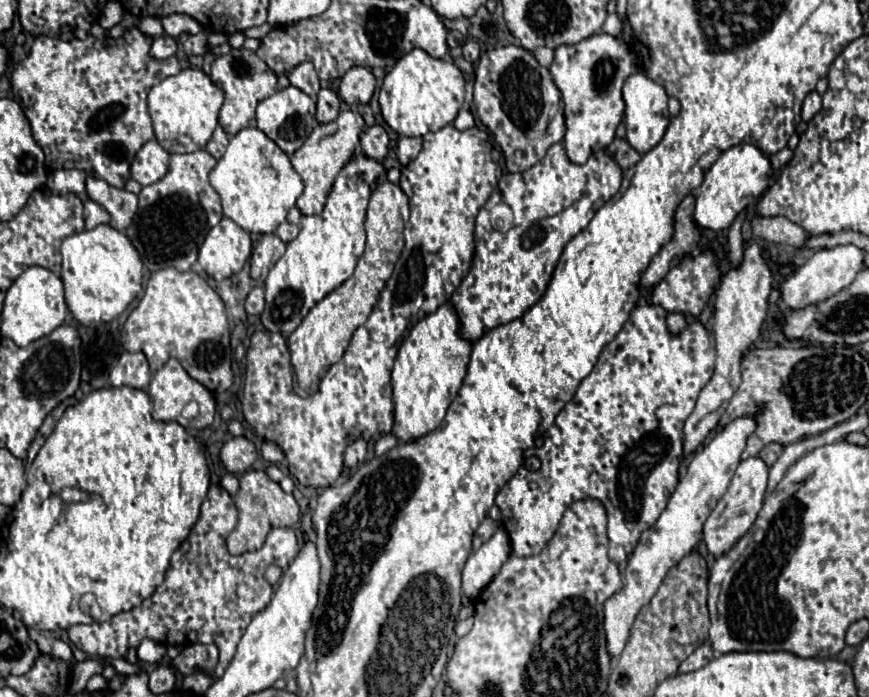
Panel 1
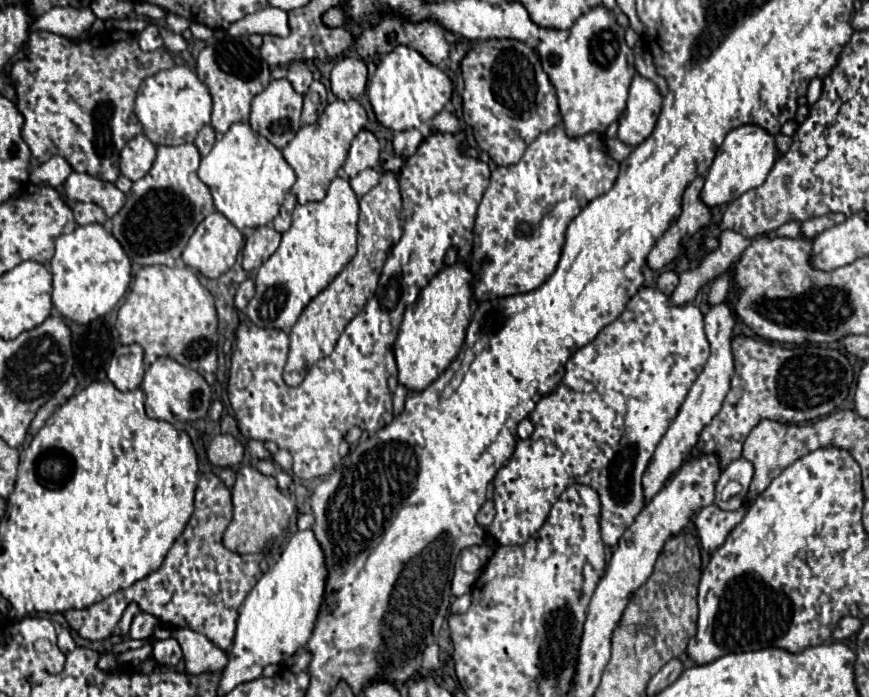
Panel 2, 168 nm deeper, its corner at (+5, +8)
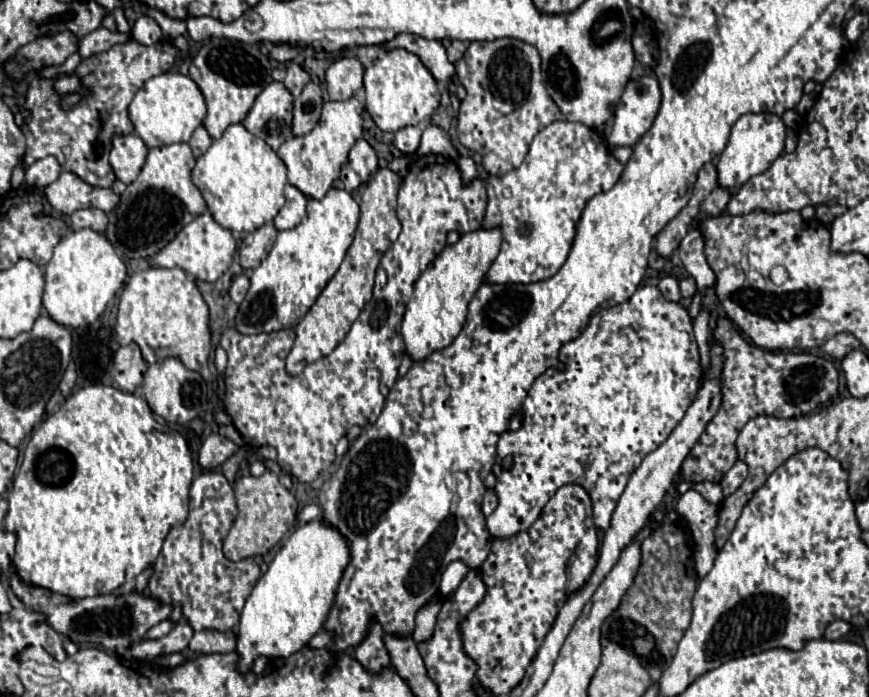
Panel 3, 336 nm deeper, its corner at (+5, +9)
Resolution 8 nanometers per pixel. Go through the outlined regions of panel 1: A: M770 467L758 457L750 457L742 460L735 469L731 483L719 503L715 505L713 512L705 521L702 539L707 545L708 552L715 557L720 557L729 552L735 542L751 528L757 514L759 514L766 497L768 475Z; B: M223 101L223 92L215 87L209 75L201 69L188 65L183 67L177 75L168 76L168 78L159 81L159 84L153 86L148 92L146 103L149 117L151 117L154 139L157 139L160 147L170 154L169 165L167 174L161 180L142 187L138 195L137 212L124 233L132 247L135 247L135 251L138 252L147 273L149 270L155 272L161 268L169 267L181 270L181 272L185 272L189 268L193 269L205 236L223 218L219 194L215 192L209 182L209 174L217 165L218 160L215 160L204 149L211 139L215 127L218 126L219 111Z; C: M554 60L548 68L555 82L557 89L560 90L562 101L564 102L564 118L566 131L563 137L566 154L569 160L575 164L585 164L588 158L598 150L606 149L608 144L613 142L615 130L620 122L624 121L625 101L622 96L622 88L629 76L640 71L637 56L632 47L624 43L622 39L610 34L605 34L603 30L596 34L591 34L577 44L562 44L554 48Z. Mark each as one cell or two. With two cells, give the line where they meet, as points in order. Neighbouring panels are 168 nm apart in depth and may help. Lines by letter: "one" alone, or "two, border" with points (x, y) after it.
A: one
B: two, border (204, 149), (176, 152), (170, 155)
C: one

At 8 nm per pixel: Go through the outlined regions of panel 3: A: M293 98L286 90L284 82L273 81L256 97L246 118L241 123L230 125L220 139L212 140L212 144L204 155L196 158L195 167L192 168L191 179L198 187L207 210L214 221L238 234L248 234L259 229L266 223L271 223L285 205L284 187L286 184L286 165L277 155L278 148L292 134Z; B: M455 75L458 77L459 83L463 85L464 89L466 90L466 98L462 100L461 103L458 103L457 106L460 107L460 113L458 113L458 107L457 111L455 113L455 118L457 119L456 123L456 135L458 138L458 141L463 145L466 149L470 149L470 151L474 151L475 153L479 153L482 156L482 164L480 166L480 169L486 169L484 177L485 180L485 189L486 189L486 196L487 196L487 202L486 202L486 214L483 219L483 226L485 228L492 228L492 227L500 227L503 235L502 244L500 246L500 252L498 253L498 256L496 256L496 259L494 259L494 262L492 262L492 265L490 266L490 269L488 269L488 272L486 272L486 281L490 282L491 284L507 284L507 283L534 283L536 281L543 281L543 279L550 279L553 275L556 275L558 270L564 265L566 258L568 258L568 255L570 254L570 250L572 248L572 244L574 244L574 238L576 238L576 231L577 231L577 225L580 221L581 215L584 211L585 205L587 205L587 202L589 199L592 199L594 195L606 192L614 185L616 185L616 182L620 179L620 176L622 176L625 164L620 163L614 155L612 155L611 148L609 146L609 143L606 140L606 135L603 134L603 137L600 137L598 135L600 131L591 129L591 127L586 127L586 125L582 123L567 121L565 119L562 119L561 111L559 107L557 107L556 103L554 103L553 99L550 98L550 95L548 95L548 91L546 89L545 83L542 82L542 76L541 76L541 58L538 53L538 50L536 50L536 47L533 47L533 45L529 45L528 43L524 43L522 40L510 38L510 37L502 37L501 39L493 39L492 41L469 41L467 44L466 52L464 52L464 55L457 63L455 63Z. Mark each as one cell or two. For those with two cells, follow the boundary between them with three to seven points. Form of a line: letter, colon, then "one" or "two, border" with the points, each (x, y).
A: two, border (240, 124), (262, 138), (276, 152)
B: two, border (561, 119), (545, 125), (532, 138), (525, 157), (518, 166), (501, 175), (486, 176)

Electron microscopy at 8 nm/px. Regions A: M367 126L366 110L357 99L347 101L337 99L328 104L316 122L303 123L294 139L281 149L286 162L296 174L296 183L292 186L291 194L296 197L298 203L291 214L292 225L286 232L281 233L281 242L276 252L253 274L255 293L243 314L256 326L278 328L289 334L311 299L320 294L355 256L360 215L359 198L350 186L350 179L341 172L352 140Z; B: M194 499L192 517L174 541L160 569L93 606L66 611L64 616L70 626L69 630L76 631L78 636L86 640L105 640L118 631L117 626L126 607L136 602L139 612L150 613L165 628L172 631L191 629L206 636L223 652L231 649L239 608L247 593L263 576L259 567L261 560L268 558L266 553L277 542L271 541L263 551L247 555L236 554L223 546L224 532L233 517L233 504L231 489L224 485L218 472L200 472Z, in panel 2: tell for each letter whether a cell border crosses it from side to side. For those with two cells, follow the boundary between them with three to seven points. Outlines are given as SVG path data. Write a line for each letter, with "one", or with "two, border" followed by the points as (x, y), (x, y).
A: two, border (340, 172), (329, 184), (322, 199), (308, 203), (298, 203)
B: one

